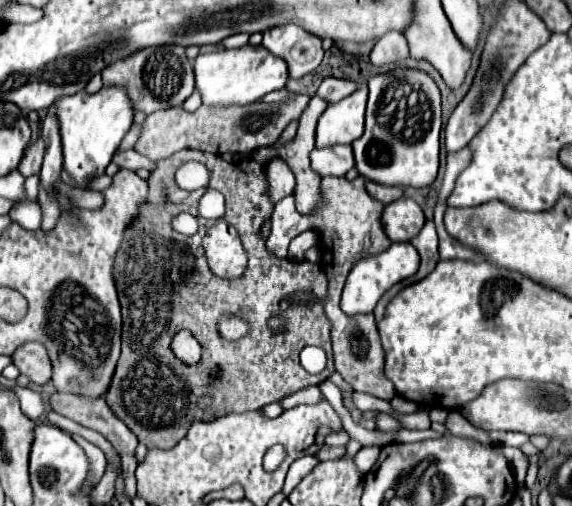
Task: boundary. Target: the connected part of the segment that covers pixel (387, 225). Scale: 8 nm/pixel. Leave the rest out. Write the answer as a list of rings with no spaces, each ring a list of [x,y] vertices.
[[[399,199],[383,209],[385,235],[395,241],[411,241],[425,225],[425,215],[413,199]]]

